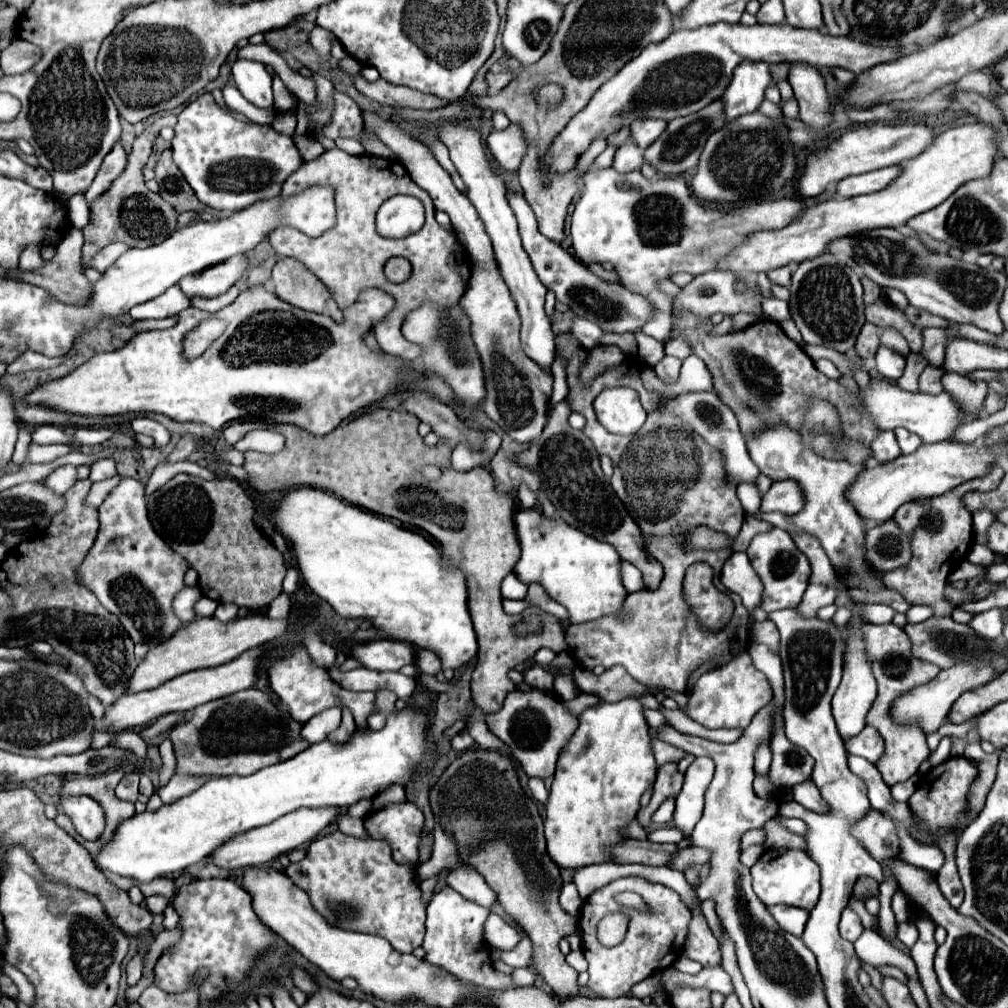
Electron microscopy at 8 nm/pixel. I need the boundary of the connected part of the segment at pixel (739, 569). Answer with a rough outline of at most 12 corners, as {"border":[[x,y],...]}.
{"border":[[733,553],[721,583],[739,593],[751,613],[761,603],[763,583],[747,553]]}

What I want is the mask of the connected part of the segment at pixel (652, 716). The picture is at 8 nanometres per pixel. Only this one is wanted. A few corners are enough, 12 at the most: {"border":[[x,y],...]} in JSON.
{"border":[[643,709],[645,721],[651,729],[665,725],[659,711]]}

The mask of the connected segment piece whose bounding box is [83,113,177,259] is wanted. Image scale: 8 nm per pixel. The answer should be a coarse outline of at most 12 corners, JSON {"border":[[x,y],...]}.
{"border":[[173,113],[135,139],[123,175],[93,203],[83,259],[123,241],[151,247],[177,229],[143,167]]}

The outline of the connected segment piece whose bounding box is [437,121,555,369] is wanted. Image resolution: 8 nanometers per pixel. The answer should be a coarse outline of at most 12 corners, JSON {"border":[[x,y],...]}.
{"border":[[437,125],[493,241],[523,351],[553,363],[555,335],[505,185],[475,129]]}

